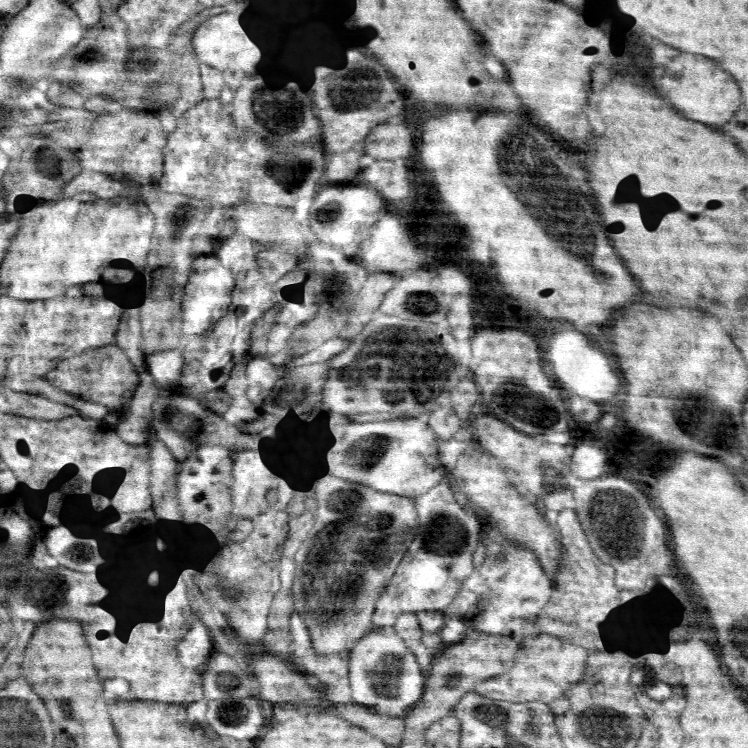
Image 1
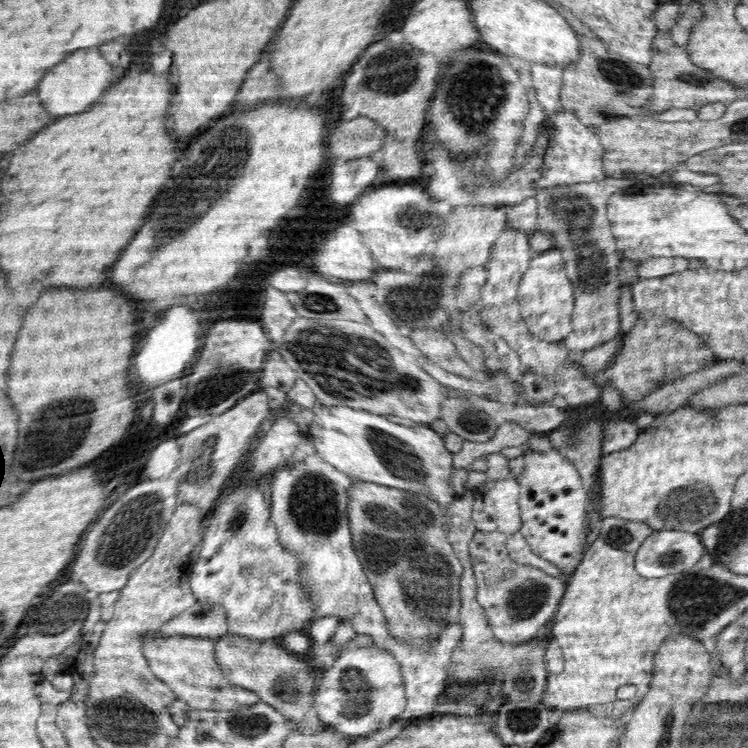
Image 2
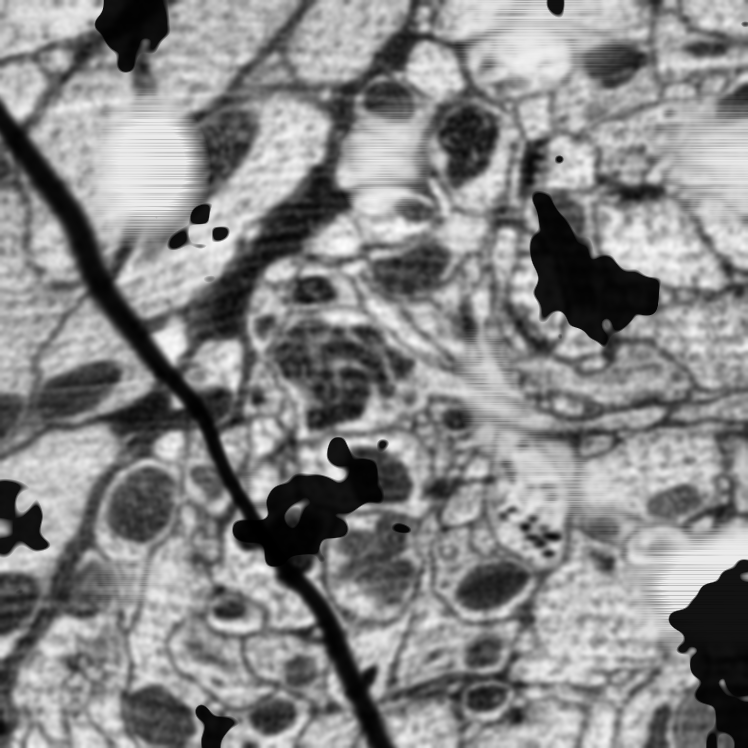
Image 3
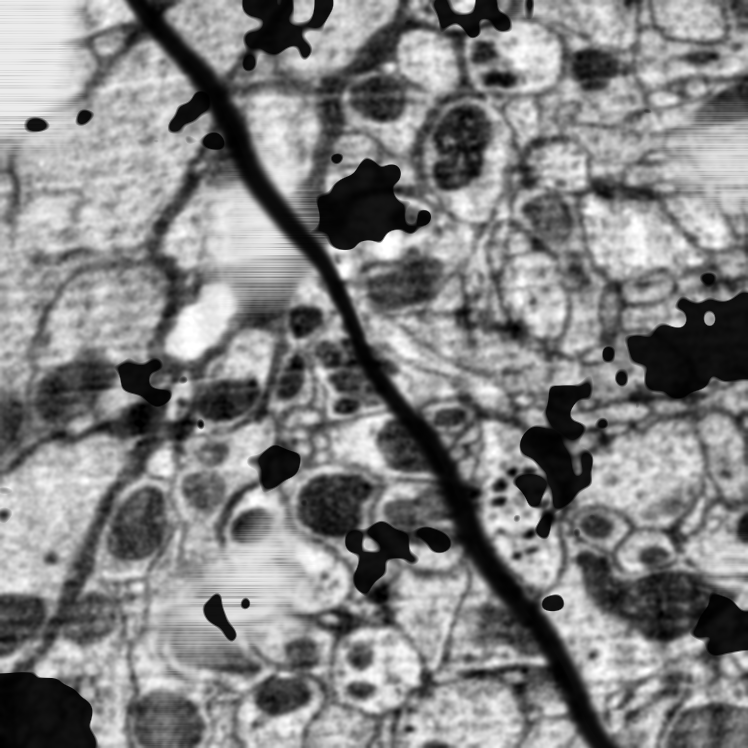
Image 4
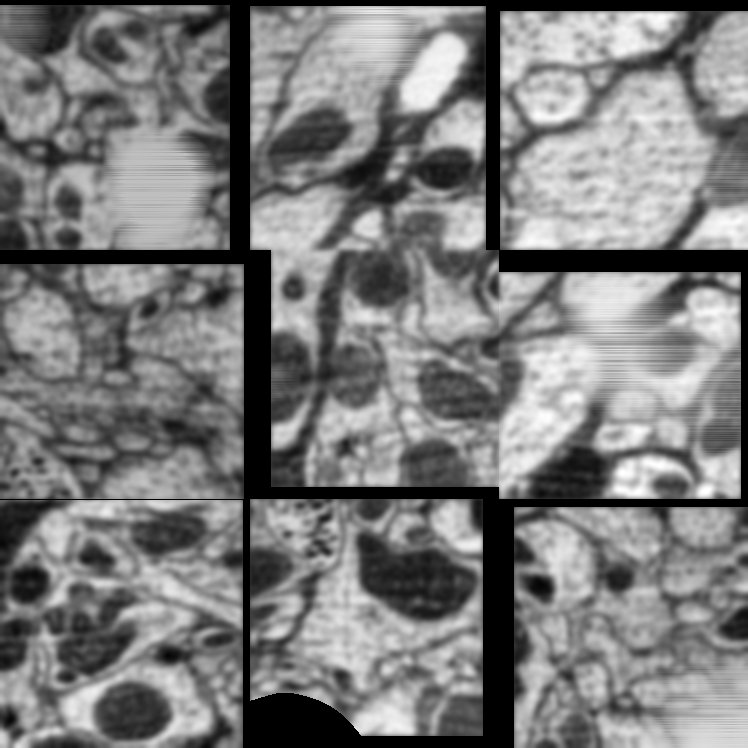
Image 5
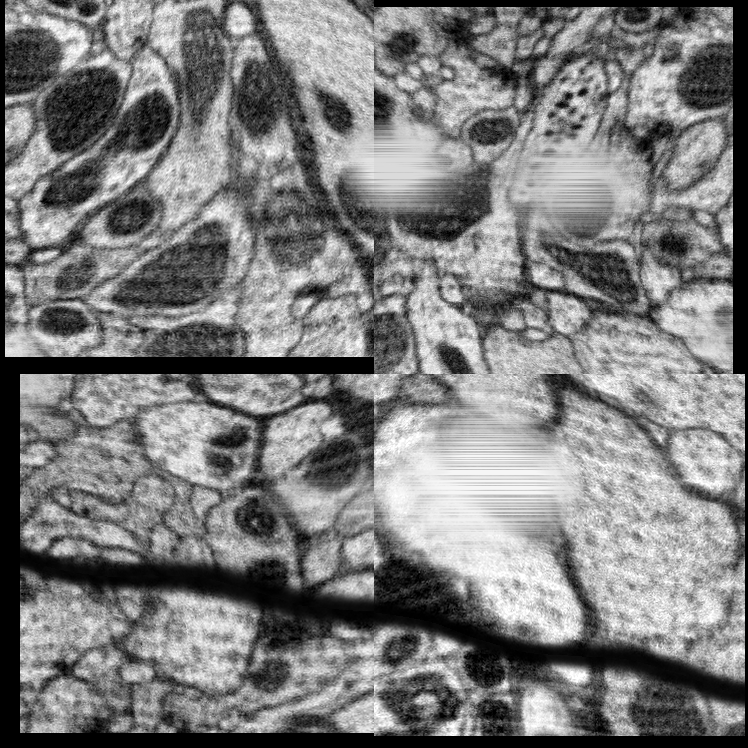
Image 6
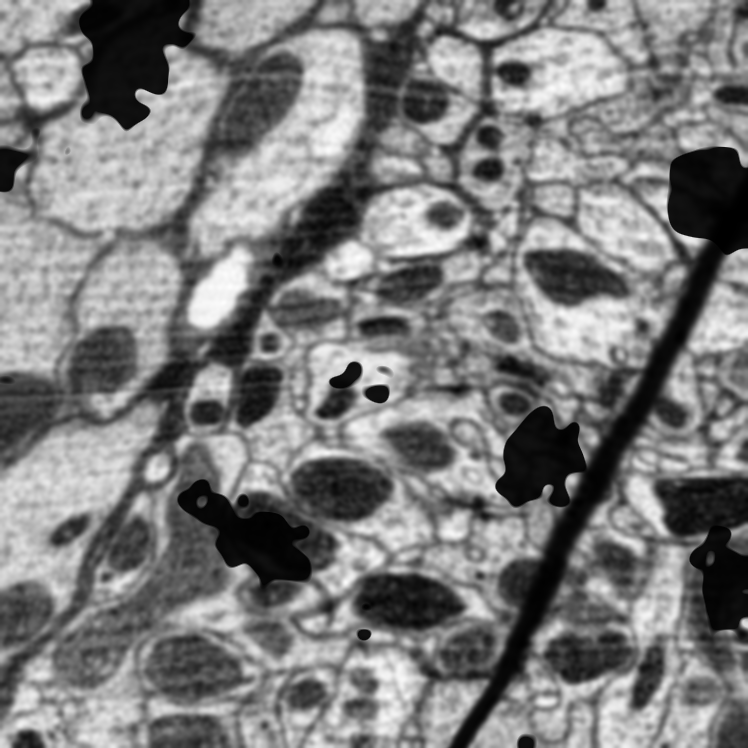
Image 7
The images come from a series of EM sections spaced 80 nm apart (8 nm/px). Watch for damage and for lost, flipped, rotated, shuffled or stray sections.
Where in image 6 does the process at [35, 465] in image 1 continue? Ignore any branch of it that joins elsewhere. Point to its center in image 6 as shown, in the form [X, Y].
[475, 90]

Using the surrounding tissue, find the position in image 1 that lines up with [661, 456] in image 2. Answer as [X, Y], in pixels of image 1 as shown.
[97, 451]

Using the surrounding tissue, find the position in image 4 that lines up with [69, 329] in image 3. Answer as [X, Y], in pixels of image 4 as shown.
[50, 322]

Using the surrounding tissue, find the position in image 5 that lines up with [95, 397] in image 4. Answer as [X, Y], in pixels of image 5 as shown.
[316, 158]

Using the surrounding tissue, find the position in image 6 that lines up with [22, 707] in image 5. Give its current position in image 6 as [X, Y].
[128, 30]

